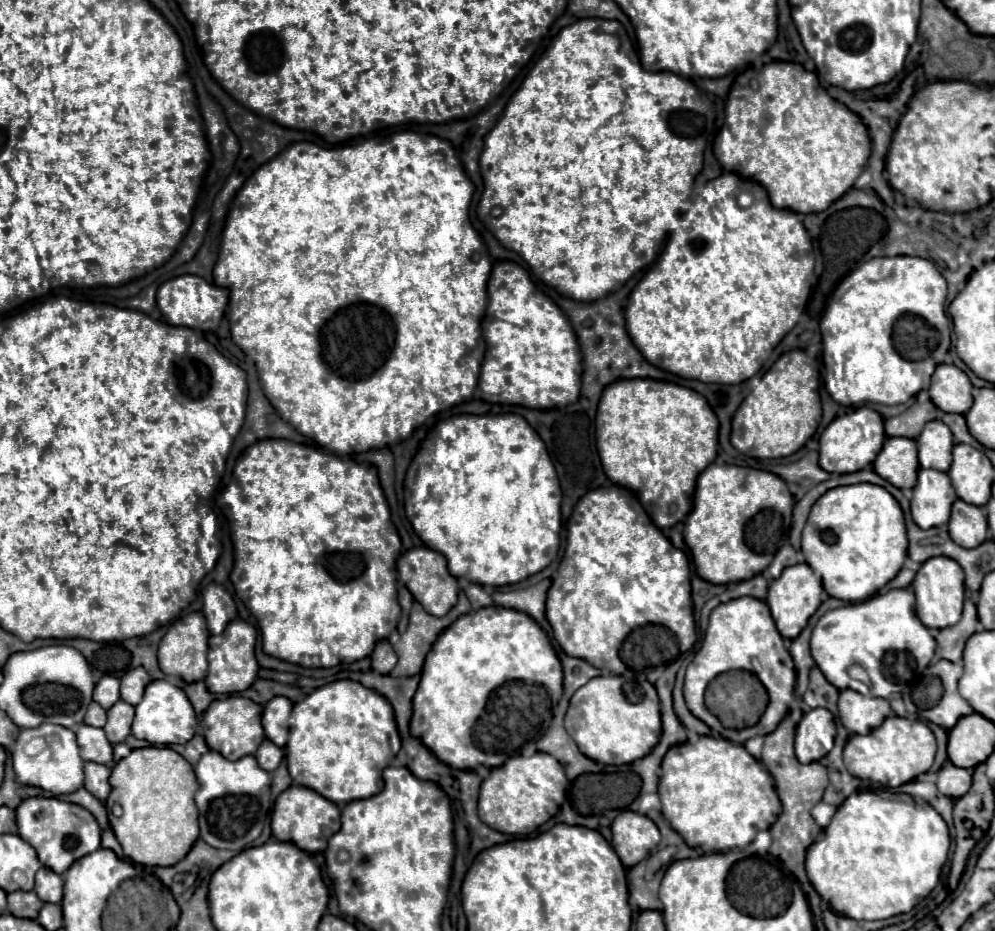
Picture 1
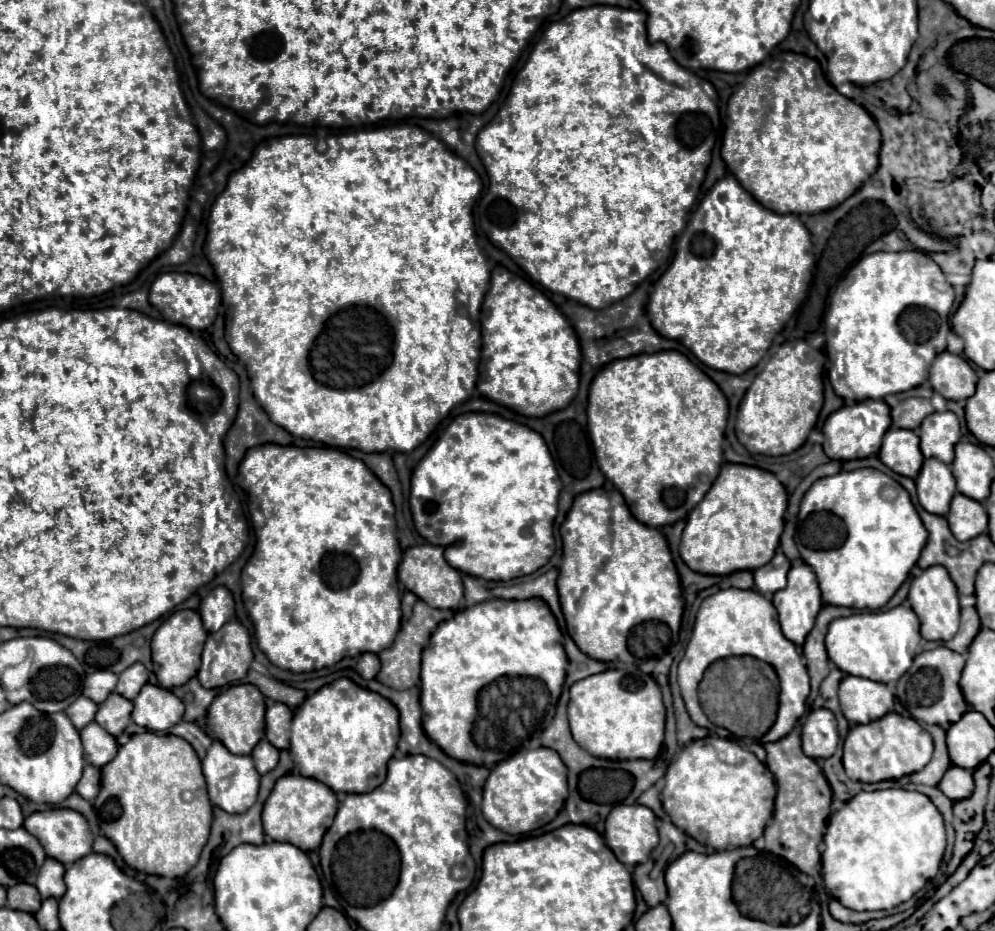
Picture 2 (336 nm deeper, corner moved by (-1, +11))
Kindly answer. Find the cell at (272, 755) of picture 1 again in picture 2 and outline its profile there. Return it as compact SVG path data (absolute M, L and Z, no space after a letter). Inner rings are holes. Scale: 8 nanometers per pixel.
M264 738L260 740L260 744L256 744L256 748L252 750L252 758L256 764L256 770L260 774L270 772L276 764L278 764L278 750Z

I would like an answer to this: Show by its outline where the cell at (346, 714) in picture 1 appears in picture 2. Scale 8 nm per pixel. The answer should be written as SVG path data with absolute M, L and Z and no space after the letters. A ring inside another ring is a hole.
M338 678L308 696L292 718L290 754L298 772L316 778L334 792L372 792L386 780L386 764L392 758L400 737L399 713L384 696L356 686L348 678Z

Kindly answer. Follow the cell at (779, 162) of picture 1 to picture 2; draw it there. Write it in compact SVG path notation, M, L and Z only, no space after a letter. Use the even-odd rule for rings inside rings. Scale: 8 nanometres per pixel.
M780 52L776 60L754 67L728 100L727 114L722 158L736 180L772 212L816 214L832 210L850 198L878 168L880 130L876 126L874 154L874 118L860 104L836 92L818 62L804 54Z

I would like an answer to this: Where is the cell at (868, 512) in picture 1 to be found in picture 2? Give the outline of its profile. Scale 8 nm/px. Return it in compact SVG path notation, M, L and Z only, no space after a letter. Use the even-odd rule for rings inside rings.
M858 468L816 480L802 498L799 522L803 522L810 512L820 510L834 512L846 524L844 538L830 538L842 540L838 548L822 550L798 544L802 560L812 566L818 578L822 600L832 606L858 610L882 608L908 578L908 572L920 558L928 540L928 532L910 500L910 494L884 472Z

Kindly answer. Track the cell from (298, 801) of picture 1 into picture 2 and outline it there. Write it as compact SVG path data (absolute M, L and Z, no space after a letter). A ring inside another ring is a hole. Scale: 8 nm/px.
M286 774L276 782L274 790L270 792L264 804L262 810L264 832L272 840L296 844L304 852L314 850L320 846L324 832L330 828L336 814L336 806L338 806L336 794L322 782L298 774Z

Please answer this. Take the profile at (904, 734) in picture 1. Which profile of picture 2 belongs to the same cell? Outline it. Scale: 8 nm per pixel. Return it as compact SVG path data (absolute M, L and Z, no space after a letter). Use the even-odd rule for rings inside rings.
M896 712L886 714L870 724L852 726L844 740L844 768L850 780L858 782L880 782L898 780L902 776L914 774L928 764L932 758L932 738L930 734L912 718L900 716Z

